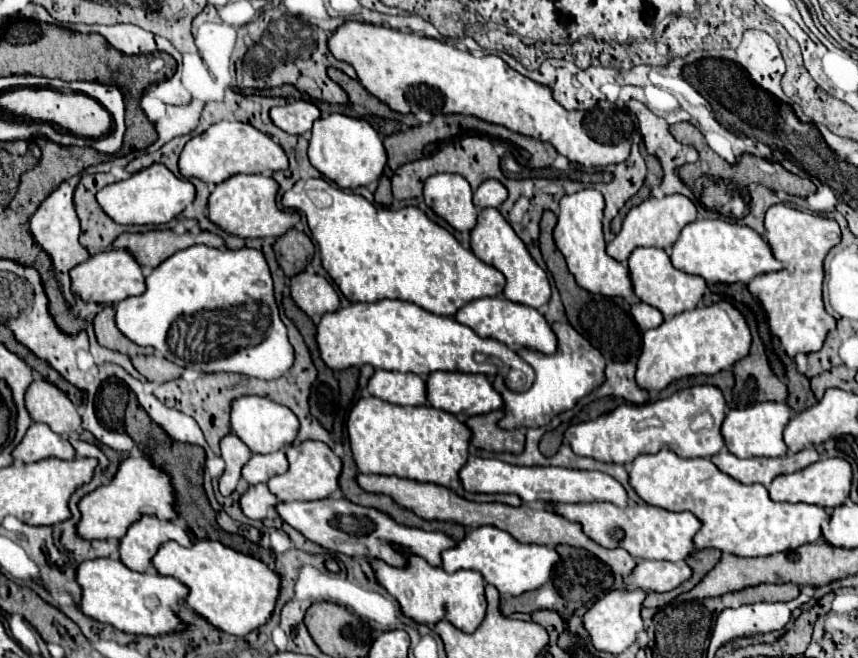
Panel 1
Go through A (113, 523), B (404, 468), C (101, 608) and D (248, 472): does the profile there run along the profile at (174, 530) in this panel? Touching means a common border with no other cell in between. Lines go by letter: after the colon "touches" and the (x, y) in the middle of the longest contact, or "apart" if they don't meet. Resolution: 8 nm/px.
A: touches (142, 516)
B: apart
C: touches (131, 568)
D: apart

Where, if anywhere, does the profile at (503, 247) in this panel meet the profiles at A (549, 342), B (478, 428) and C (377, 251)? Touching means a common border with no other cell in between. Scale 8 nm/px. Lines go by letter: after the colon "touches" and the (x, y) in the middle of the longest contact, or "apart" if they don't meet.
A: touches (519, 302)
B: apart
C: touches (491, 266)

